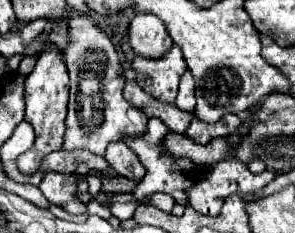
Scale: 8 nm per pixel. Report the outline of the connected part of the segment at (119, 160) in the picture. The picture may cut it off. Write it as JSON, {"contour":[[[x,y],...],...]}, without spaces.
{"contour":[[[114,142],[108,144],[106,150],[106,160],[112,164],[112,168],[124,176],[124,178],[134,178],[134,180],[142,180],[142,176],[146,174],[146,168],[140,164],[138,156],[130,150],[130,146],[126,142]]]}

